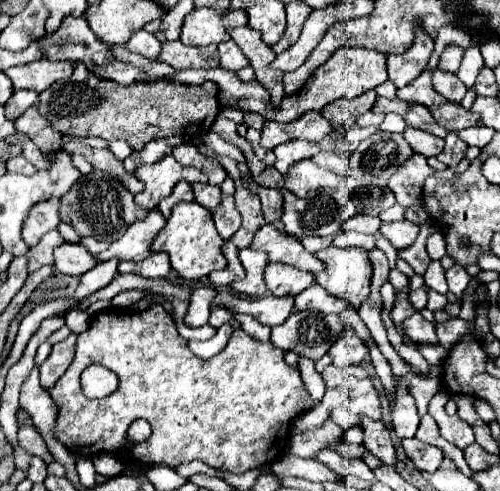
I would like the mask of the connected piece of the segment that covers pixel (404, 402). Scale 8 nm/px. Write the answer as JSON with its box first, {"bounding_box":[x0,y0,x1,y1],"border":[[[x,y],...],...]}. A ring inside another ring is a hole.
{"bounding_box":[391,378,419,438],"border":[[[397,378],[397,392],[391,406],[391,424],[399,438],[413,438],[419,426],[419,414],[413,396],[403,380]]]}

